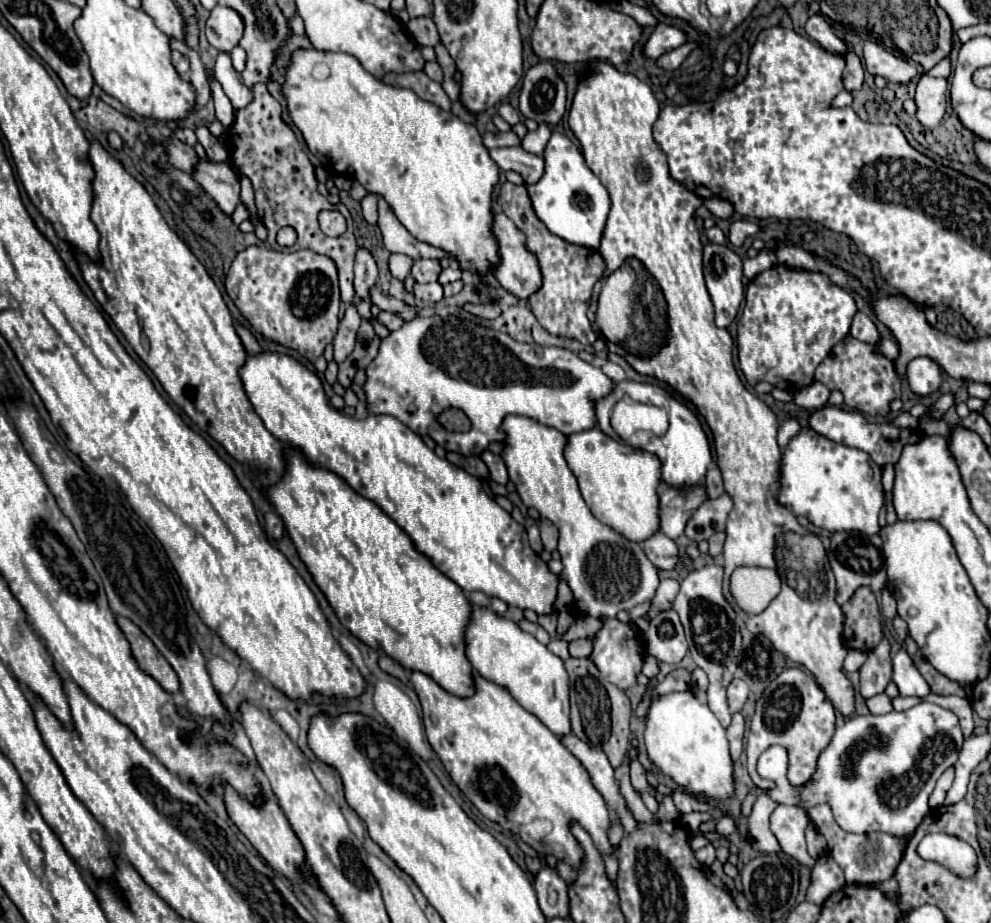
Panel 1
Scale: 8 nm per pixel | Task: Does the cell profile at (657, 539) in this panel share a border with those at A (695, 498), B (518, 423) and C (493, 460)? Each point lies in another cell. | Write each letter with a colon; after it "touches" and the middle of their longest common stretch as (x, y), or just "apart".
A: touches (665, 534)
B: touches (647, 557)
C: apart

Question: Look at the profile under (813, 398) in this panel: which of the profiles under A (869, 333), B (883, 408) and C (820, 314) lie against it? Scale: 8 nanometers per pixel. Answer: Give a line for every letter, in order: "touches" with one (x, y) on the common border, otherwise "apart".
A: apart
B: touches (823, 384)
C: touches (804, 387)

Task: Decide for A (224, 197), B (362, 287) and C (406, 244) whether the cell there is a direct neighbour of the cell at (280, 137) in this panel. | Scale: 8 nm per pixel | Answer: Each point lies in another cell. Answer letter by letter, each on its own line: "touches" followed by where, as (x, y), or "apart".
A: touches (233, 170)
B: touches (353, 275)
C: apart

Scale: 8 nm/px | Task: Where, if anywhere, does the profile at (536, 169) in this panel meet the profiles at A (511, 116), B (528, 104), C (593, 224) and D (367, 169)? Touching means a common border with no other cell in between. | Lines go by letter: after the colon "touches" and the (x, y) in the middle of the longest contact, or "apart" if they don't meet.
A: apart
B: apart
C: touches (541, 175)
D: touches (493, 160)

